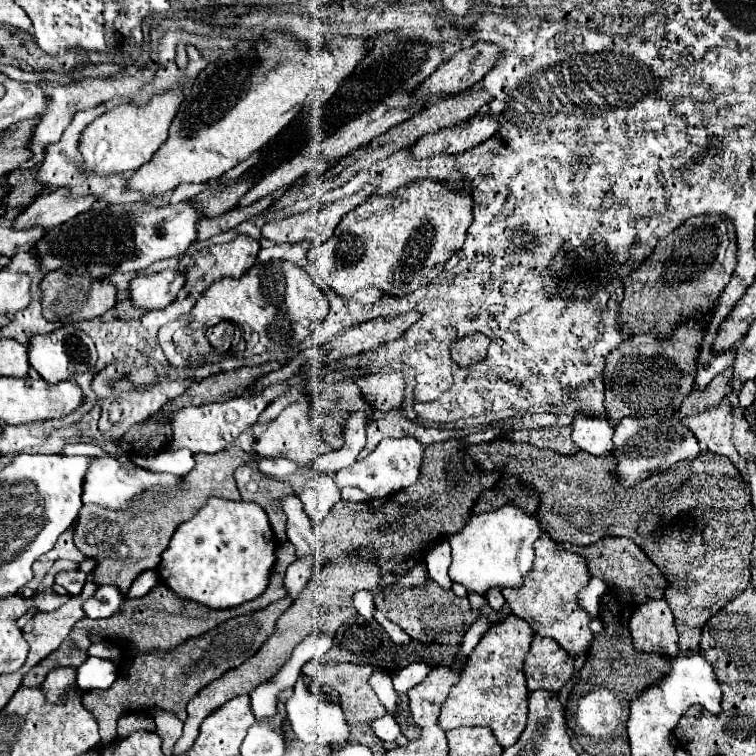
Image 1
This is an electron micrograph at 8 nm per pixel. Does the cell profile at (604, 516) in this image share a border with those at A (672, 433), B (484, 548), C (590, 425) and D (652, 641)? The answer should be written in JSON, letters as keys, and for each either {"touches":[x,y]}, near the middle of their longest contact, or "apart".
{"A":{"touches":[649,475]},"B":{"touches":[539,521]},"C":{"touches":[595,454]},"D":{"touches":[677,639]}}

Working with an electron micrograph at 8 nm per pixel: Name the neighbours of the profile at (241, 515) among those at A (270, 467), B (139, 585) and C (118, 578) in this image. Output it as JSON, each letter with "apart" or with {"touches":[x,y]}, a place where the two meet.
{"A":"apart","B":{"touches":[157,574]},"C":{"touches":[191,518]}}

